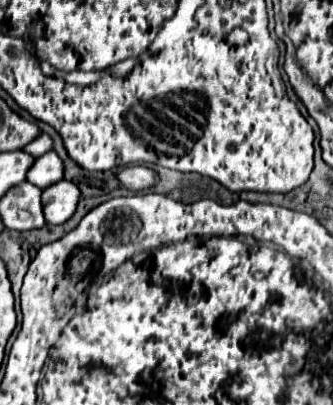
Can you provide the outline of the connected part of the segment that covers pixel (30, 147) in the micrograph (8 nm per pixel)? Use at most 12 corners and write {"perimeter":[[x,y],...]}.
{"perimeter":[[39,134],[23,152],[39,158],[53,146],[47,134]]}

